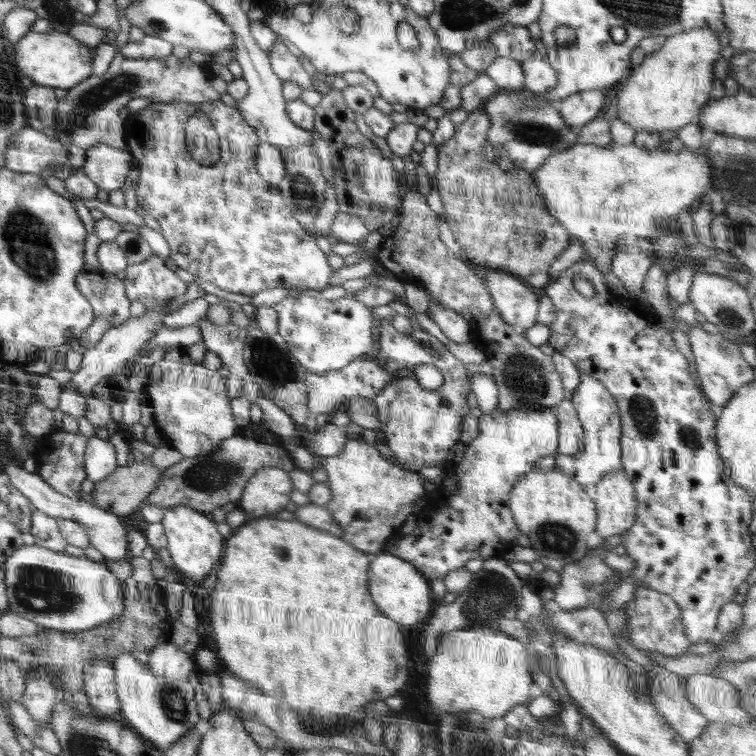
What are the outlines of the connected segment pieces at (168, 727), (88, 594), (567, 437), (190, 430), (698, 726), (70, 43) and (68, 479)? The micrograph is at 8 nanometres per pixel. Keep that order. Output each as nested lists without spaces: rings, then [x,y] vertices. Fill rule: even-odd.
[[[132,653],[118,655],[111,665],[115,670],[116,694],[121,704],[120,718],[156,748],[166,750],[197,725],[204,726],[196,711],[194,687],[188,682],[186,688],[166,688],[149,666],[139,663]]]
[[[22,545],[5,562],[5,585],[8,593],[9,610],[36,622],[42,628],[55,631],[79,631],[89,629],[123,611],[124,597],[122,579],[116,577],[105,564],[90,560],[86,556],[76,557],[38,546]]]
[[[567,395],[565,400],[554,407],[554,410],[558,418],[559,447],[557,452],[561,455],[572,456],[582,452],[584,433],[571,397]]]
[[[167,349],[161,361],[155,360],[144,399],[154,408],[155,425],[162,430],[166,442],[184,457],[194,458],[211,453],[224,439],[237,435],[240,428],[232,416],[227,380],[192,361],[184,351]]]
[[[660,666],[650,669],[652,692],[647,697],[682,740],[689,743],[698,738],[710,722],[688,702],[687,679]]]
[[[51,30],[47,33],[28,31],[16,44],[10,46],[18,73],[29,76],[34,85],[70,89],[92,74],[91,48],[73,39],[70,34]]]
[[[56,428],[48,436],[50,452],[46,462],[33,467],[56,492],[70,499],[81,500],[80,484],[87,478],[84,455],[88,438],[81,433],[72,434]]]

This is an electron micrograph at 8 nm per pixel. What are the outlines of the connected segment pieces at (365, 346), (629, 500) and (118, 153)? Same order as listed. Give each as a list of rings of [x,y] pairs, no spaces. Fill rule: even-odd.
[[[320,294],[292,296],[273,305],[277,312],[278,334],[286,341],[291,356],[307,373],[344,369],[352,360],[373,352],[373,307],[352,296],[326,300]]]
[[[624,470],[604,475],[590,492],[597,510],[595,531],[603,539],[621,535],[633,526],[638,502]]]
[[[96,143],[83,152],[83,171],[100,189],[108,193],[120,189],[133,165],[134,158],[128,149],[106,143]]]

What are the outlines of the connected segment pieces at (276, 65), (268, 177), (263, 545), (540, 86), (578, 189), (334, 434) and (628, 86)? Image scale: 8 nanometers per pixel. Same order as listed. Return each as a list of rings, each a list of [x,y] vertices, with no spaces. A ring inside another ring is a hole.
[[[278,39],[272,50],[268,52],[269,61],[274,74],[283,82],[295,82],[302,90],[313,88],[313,79],[306,73],[300,60],[288,51],[288,48]]]
[[[259,141],[257,146],[256,170],[262,180],[275,187],[284,178],[284,158],[281,148],[269,142]]]
[[[274,515],[266,516],[256,520],[250,520],[250,522],[246,522],[246,524],[236,529],[224,541],[223,556],[216,571],[216,582],[211,590],[211,612],[209,614],[212,632],[214,632],[214,638],[216,639],[218,648],[217,654],[224,661],[225,671],[240,677],[242,680],[254,685],[262,692],[288,703],[292,708],[295,708],[299,716],[304,720],[310,716],[309,714],[313,714],[313,716],[318,718],[319,721],[326,722],[326,720],[329,720],[330,724],[332,725],[337,721],[338,718],[342,716],[351,717],[355,714],[360,714],[364,704],[368,704],[368,702],[385,700],[385,698],[388,698],[389,696],[398,694],[402,686],[404,686],[408,680],[408,650],[406,649],[406,636],[404,636],[404,630],[402,630],[401,624],[396,623],[395,620],[392,620],[385,614],[382,614],[382,612],[379,611],[377,604],[372,602],[372,597],[368,590],[368,574],[366,574],[366,572],[368,572],[368,564],[370,564],[371,561],[372,555],[362,551],[358,552],[357,548],[354,548],[351,544],[346,544],[344,540],[340,540],[340,537],[332,536],[332,534],[326,531],[320,532],[320,530],[314,530],[314,527],[308,526],[307,524],[304,524],[296,519],[288,521],[277,519]]]
[[[539,52],[520,63],[524,75],[524,90],[543,94],[557,84],[556,71],[548,61],[542,59]]]
[[[633,142],[627,145],[616,145],[611,143],[606,146],[598,146],[593,144],[580,144],[576,143],[574,146],[559,152],[558,154],[553,154],[548,156],[546,163],[542,167],[538,168],[538,171],[535,172],[534,180],[535,185],[539,188],[541,195],[543,196],[543,203],[546,205],[547,211],[550,215],[554,216],[559,223],[562,223],[566,230],[576,237],[583,246],[587,259],[592,261],[593,266],[595,266],[602,275],[605,275],[608,272],[611,272],[611,262],[613,256],[613,250],[617,248],[618,240],[624,238],[626,234],[634,234],[640,240],[646,240],[646,238],[654,238],[665,232],[667,230],[667,224],[677,220],[678,212],[680,210],[689,210],[692,209],[707,192],[715,191],[713,188],[713,180],[711,179],[711,170],[710,162],[708,162],[708,155],[706,147],[699,149],[691,149],[686,146],[678,150],[678,152],[671,151],[666,145],[661,148],[647,151],[646,149],[636,146]]]
[[[328,424],[326,428],[312,432],[310,440],[305,440],[304,446],[312,453],[319,456],[336,456],[343,451],[346,441],[351,436],[347,435],[346,428],[338,428],[334,424]]]
[[[693,28],[676,35],[667,36],[664,44],[639,64],[631,67],[626,77],[626,83],[618,95],[618,118],[622,119],[630,128],[636,131],[655,132],[660,134],[664,130],[675,132],[690,124],[699,110],[711,98],[714,81],[714,63],[721,58],[720,38],[716,38],[710,28]]]

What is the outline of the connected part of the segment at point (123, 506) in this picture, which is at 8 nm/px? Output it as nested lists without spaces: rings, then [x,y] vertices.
[[[149,457],[140,462],[133,461],[130,465],[118,465],[110,476],[95,483],[91,494],[94,504],[118,516],[133,513],[144,504],[150,493],[154,492],[161,479],[161,473]]]

